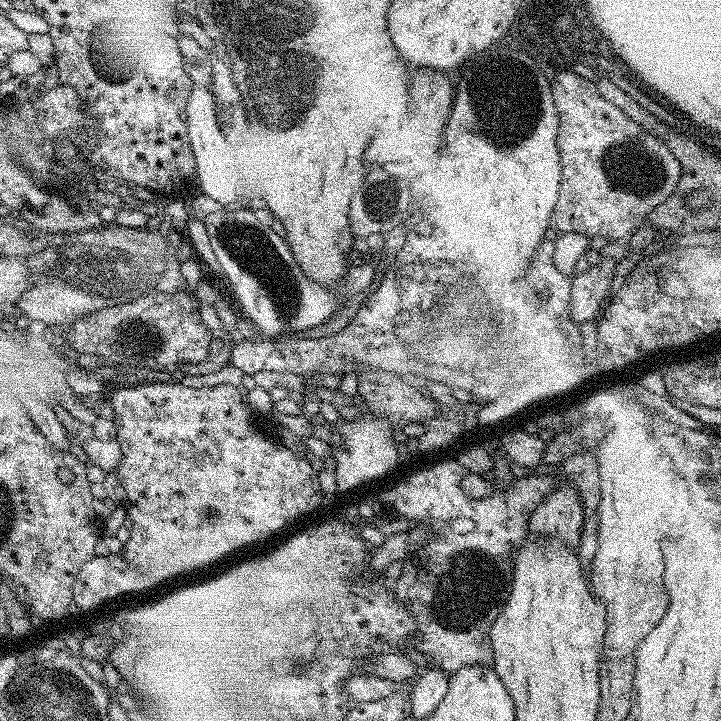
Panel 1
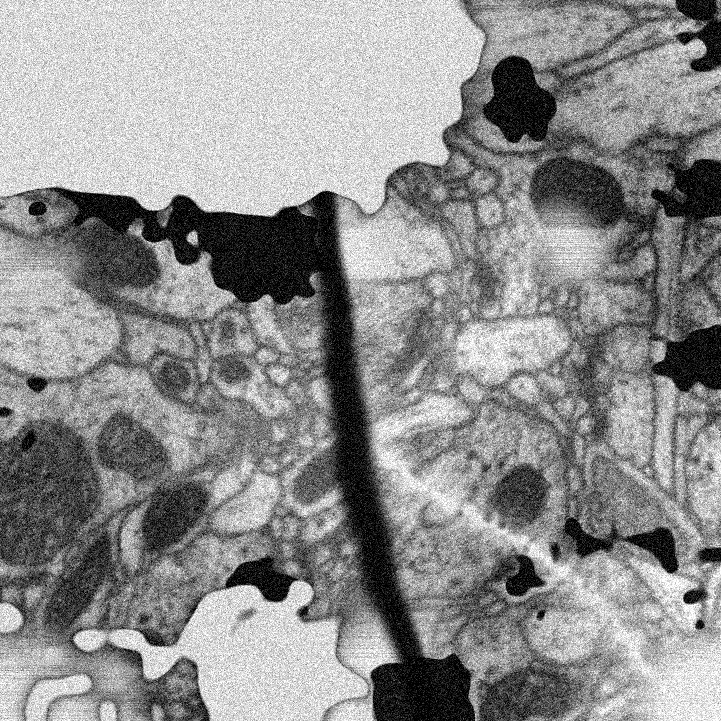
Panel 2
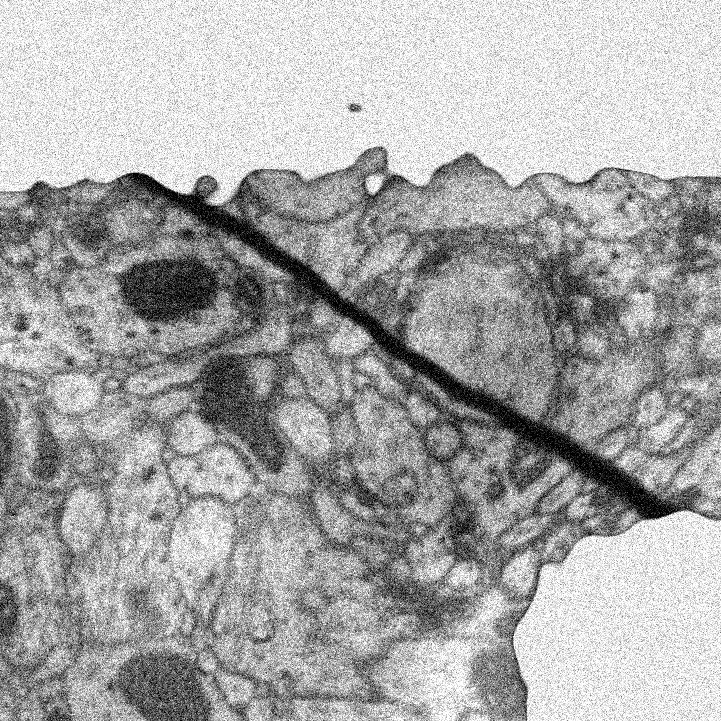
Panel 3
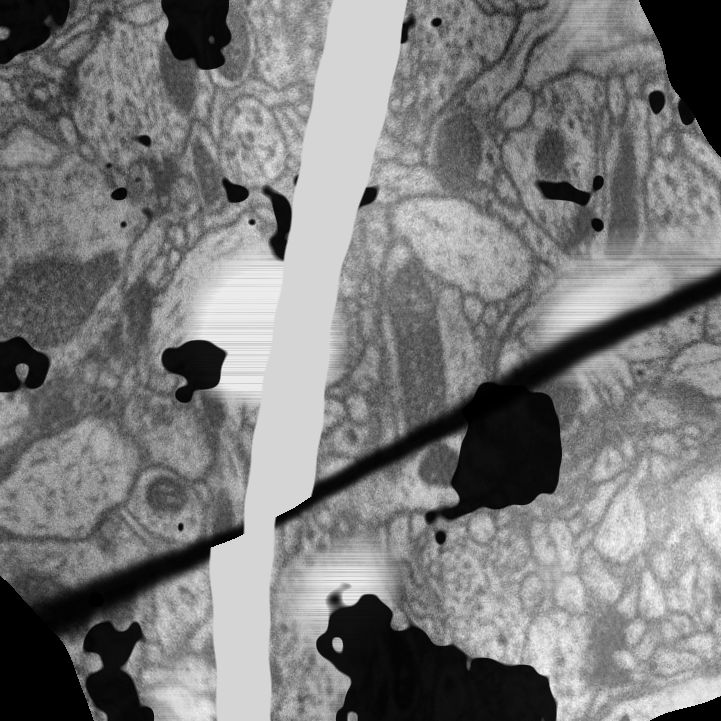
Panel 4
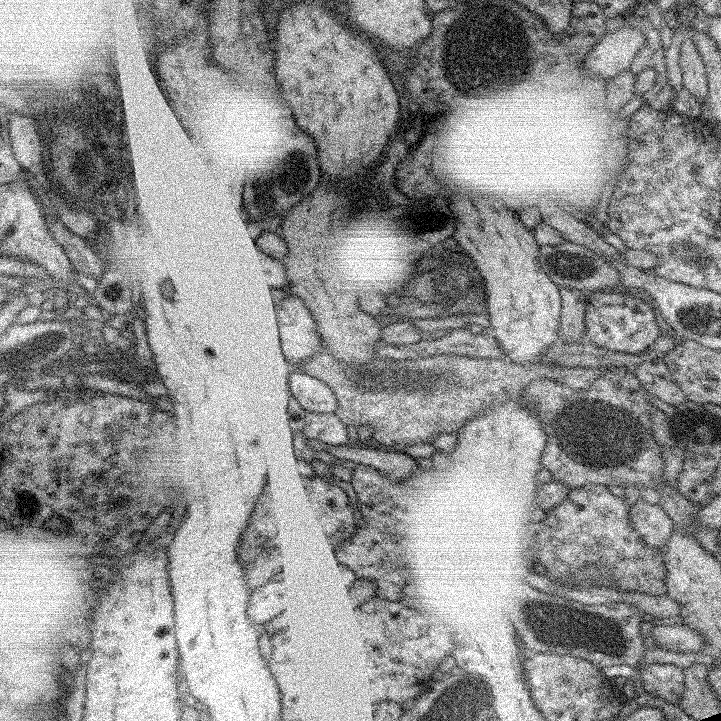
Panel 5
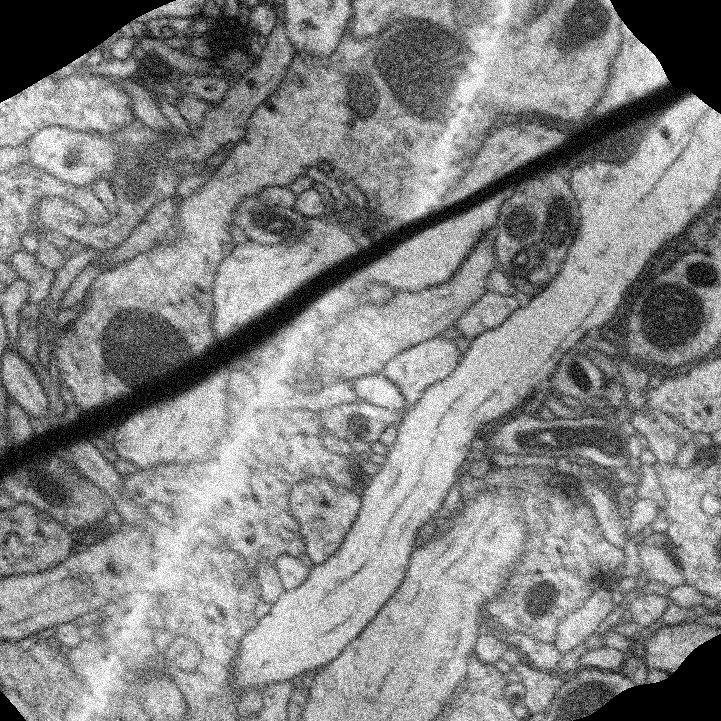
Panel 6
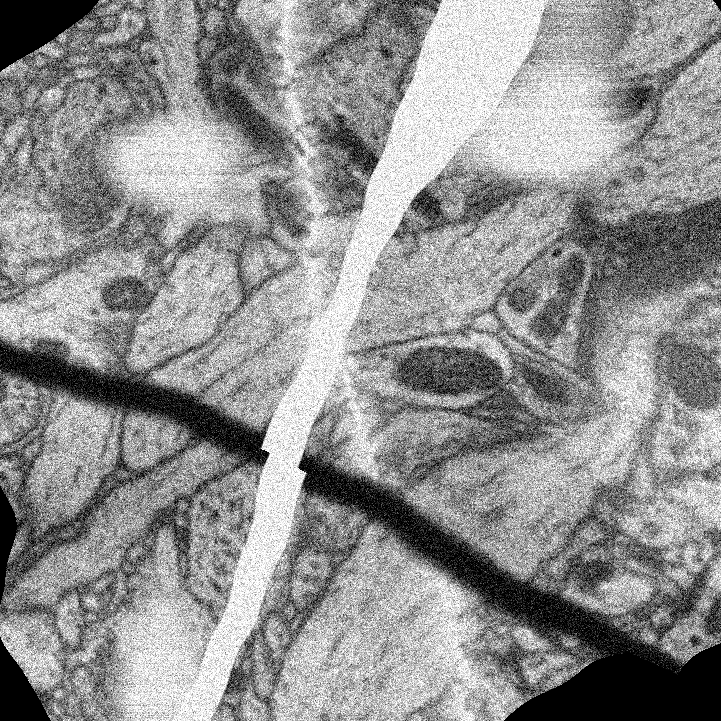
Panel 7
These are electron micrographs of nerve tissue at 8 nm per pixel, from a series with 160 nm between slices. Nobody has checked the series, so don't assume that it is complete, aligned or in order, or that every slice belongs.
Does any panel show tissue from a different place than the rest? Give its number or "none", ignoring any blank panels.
3

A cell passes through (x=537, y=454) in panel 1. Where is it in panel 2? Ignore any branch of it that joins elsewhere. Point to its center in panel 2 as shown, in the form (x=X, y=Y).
(x=453, y=166)

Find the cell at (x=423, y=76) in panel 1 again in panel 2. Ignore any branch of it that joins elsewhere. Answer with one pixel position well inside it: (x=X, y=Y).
(x=145, y=337)

